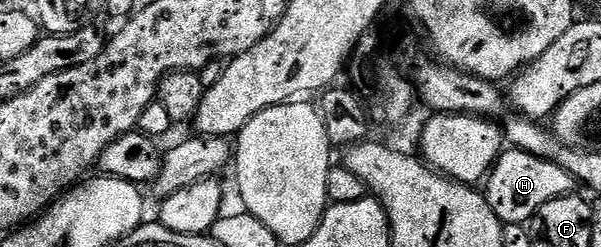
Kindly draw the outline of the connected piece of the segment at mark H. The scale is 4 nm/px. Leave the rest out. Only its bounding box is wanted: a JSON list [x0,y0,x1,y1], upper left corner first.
[483,149,575,224]

